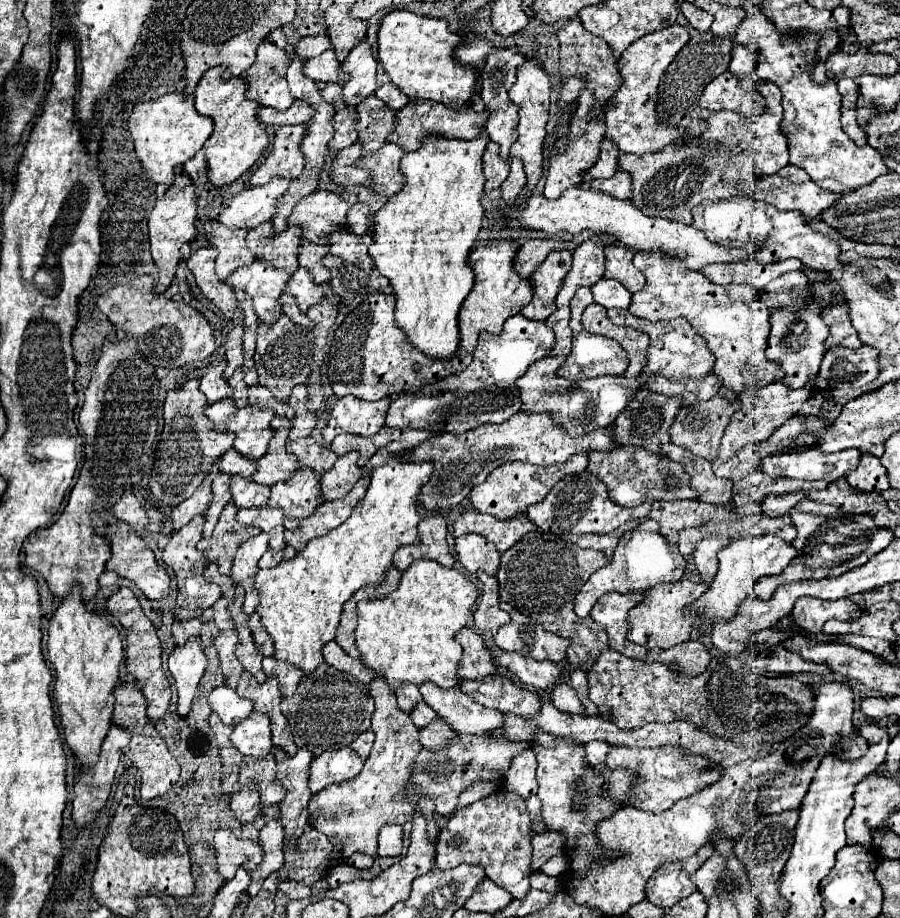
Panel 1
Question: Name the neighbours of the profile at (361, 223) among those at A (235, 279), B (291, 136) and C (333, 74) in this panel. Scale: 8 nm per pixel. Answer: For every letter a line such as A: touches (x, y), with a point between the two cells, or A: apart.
A: apart
B: apart
C: apart

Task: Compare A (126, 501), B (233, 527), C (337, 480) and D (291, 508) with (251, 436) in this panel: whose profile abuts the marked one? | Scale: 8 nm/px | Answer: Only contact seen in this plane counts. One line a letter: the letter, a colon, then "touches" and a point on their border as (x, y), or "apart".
A: apart
B: apart
C: apart
D: apart

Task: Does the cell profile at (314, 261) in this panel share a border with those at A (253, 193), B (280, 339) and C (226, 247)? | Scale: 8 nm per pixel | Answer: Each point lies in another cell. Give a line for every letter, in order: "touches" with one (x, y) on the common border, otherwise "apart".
A: apart
B: apart
C: apart

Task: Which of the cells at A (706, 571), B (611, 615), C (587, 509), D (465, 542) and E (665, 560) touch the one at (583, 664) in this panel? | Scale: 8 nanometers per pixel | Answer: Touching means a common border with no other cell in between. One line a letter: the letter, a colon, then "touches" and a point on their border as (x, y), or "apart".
A: apart
B: touches (604, 629)
C: touches (548, 531)
D: touches (499, 563)
E: touches (581, 587)

